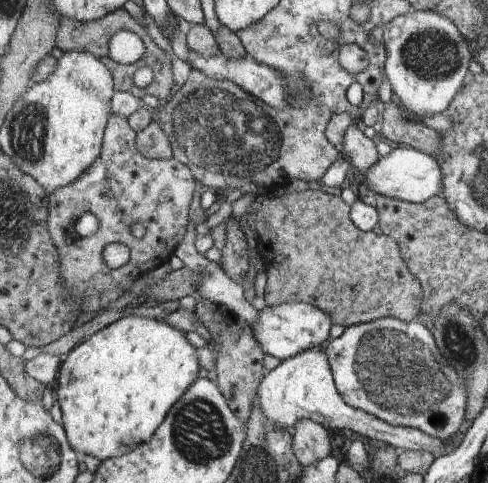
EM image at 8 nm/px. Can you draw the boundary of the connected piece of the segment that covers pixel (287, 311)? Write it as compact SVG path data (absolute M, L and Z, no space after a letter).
M291 301L279 306L266 306L262 311L253 314L259 316L257 322L251 325L257 342L263 346L267 355L281 361L295 358L305 350L325 346L331 334L331 326L334 325L333 320L323 310L304 302Z

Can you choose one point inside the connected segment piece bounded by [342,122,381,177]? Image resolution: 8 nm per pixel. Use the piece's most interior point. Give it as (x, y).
(362, 152)

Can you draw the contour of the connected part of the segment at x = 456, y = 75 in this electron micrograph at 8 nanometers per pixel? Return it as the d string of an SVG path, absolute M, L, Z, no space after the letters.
M410 10L407 14L387 22L382 29L382 44L385 50L384 74L391 86L394 101L401 108L405 108L405 112L408 112L408 116L414 120L431 118L435 114L444 113L455 100L459 88L463 86L463 78L467 74L467 62L471 58L457 28L444 15L433 11Z

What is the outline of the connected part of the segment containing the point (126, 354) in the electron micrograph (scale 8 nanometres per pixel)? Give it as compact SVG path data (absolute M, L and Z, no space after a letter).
M148 316L121 317L76 345L63 357L56 380L62 421L71 447L99 461L123 456L149 442L177 402L199 380L199 350L189 344L185 332Z

